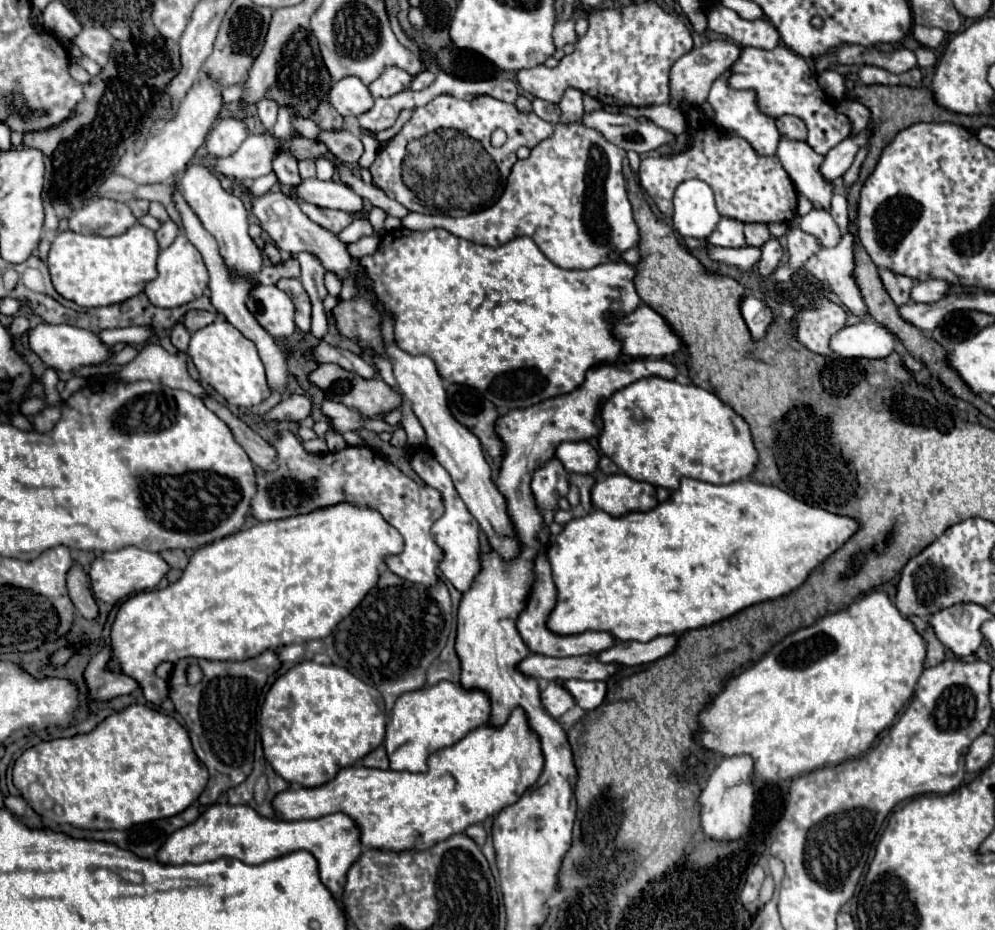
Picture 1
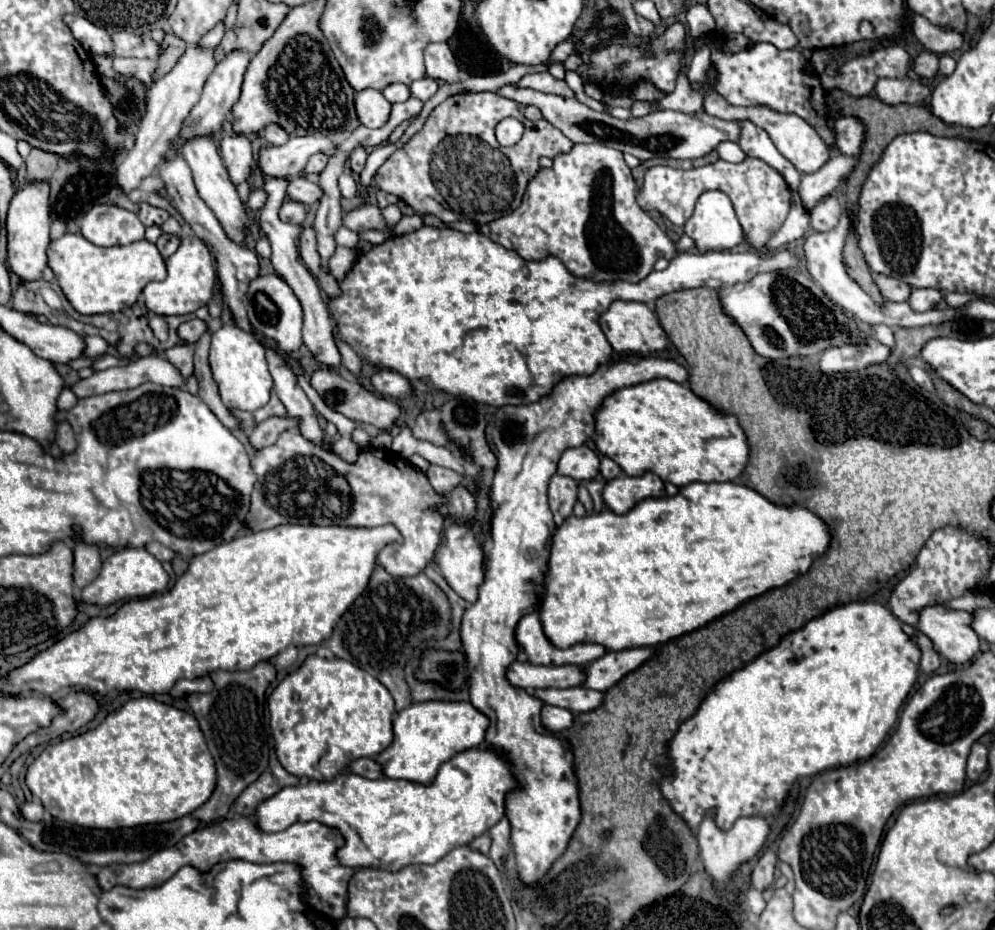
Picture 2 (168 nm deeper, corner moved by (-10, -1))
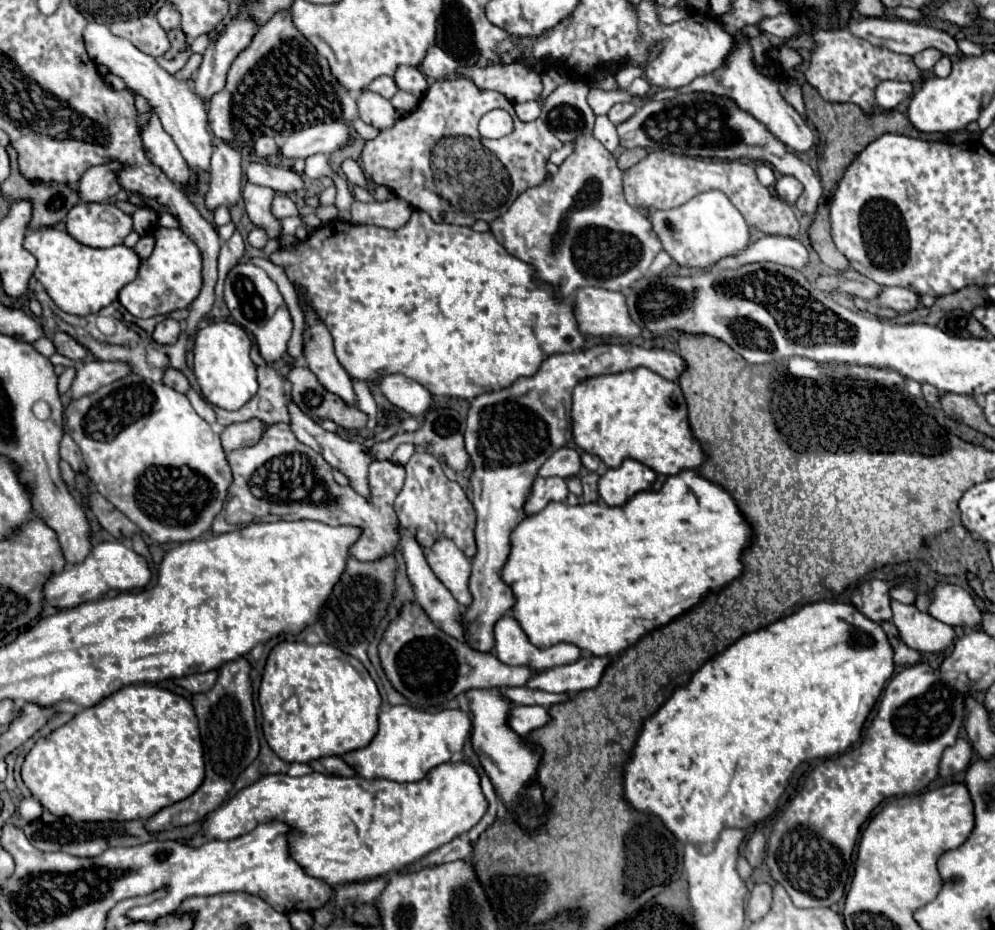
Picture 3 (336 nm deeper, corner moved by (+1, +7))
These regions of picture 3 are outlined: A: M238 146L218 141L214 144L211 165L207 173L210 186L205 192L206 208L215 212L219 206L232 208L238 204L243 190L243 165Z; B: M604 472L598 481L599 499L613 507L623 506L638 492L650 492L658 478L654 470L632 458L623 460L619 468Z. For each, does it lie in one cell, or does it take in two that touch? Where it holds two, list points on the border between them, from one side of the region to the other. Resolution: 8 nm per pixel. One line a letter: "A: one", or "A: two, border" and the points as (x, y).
A: one
B: one

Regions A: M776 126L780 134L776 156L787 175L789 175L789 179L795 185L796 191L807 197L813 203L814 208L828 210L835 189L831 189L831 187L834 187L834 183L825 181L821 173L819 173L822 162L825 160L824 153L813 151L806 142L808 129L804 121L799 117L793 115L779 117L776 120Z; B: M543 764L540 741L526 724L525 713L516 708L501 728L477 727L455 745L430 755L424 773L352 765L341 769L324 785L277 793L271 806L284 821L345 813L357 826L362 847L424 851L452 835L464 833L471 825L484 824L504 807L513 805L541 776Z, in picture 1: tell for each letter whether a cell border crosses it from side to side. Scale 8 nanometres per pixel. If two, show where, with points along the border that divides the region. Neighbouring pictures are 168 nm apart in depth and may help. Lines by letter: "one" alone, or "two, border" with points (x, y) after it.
A: two, border (780, 135), (784, 134), (790, 139), (805, 140)
B: one

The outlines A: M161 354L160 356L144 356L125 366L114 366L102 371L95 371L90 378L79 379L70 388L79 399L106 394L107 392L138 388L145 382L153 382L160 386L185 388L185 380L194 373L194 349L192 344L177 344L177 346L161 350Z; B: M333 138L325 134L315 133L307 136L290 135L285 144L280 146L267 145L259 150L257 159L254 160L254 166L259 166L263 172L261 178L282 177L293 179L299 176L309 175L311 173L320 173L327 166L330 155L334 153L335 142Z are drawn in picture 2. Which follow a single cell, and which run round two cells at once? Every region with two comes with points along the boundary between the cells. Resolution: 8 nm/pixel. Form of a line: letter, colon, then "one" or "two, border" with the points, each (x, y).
A: two, border (162, 354), (174, 366), (186, 378)
B: two, border (329, 155), (324, 152), (317, 152), (312, 155), (306, 161), (303, 173)

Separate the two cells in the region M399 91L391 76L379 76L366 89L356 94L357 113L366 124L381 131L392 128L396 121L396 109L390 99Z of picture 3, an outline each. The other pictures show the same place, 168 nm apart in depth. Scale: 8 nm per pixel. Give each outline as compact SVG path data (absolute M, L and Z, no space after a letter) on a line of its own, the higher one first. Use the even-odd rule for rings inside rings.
M385 75L379 76L379 78L370 82L365 90L380 94L380 96L383 96L384 98L392 99L396 94L396 91L399 91L399 88L396 86L393 77Z
M363 90L356 94L357 113L366 124L372 124L381 131L392 128L396 121L396 109L390 99L384 98L375 92Z

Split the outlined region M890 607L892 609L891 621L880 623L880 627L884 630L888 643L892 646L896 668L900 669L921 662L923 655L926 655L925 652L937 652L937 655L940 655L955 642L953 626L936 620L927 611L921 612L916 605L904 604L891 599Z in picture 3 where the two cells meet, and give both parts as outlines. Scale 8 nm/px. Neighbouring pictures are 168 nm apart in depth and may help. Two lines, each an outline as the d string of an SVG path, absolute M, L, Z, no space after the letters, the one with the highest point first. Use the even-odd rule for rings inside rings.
M890 601L892 624L896 626L904 645L926 655L925 652L937 652L940 655L955 642L953 626L948 626L921 612L916 605Z
M884 621L880 623L880 627L884 630L888 643L892 646L893 650L893 659L896 668L900 669L903 667L912 666L917 662L923 660L923 655L918 653L917 650L912 650L909 646L904 645L904 642L900 639L898 635L898 630L892 621Z

